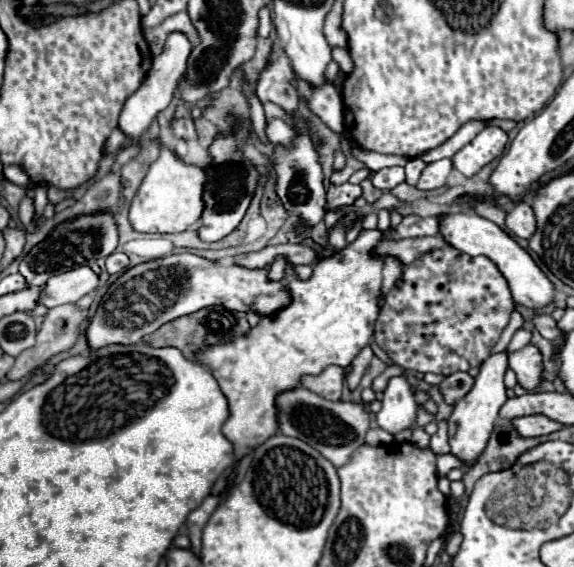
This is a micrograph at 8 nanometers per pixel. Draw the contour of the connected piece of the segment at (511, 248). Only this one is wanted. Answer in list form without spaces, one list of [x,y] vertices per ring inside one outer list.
[[[452,212],[452,214],[442,214],[440,216],[440,236],[444,238],[444,242],[460,252],[466,252],[470,256],[486,256],[490,258],[498,270],[502,272],[502,276],[506,278],[512,298],[516,304],[522,304],[526,308],[532,310],[540,310],[544,306],[548,306],[552,302],[554,296],[554,286],[552,282],[544,276],[544,272],[536,266],[536,262],[532,260],[532,256],[522,250],[516,240],[512,236],[508,236],[506,232],[502,232],[494,222],[478,216],[476,212]]]

